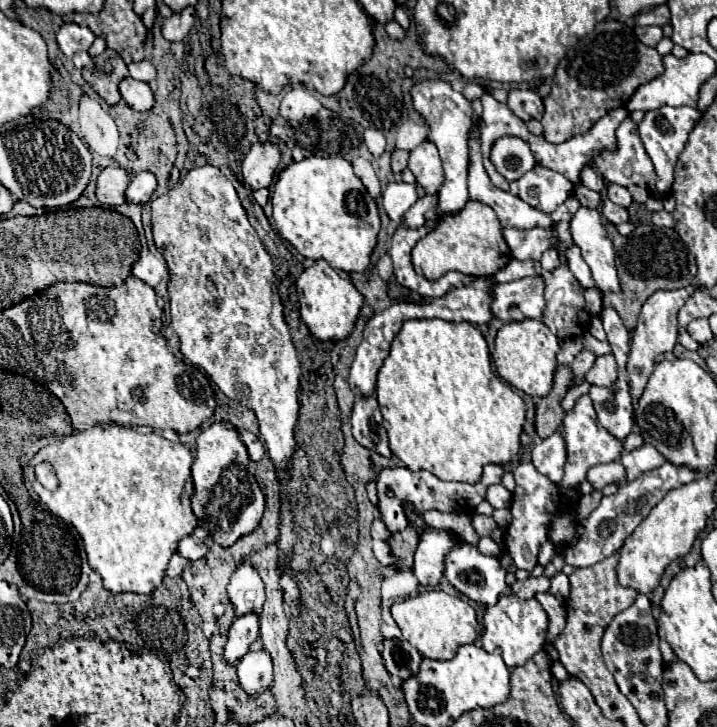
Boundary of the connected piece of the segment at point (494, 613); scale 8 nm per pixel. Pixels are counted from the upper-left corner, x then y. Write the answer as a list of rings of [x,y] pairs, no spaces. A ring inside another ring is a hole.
[[[515,594],[501,596],[501,600],[495,606],[489,606],[483,616],[483,634],[481,634],[483,650],[487,652],[499,650],[503,662],[509,668],[525,664],[539,650],[543,650],[545,636],[547,636],[547,612],[535,598],[523,600]]]

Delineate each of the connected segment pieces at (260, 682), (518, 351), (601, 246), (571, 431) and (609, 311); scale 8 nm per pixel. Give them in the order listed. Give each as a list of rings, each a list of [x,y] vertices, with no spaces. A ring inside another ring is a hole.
[[[263,648],[255,652],[247,652],[237,662],[237,676],[239,676],[241,688],[249,696],[255,696],[265,688],[269,688],[273,682],[273,662],[269,660],[269,654]]]
[[[527,318],[519,322],[509,322],[497,332],[493,362],[497,374],[513,388],[525,392],[531,398],[543,398],[549,394],[549,388],[553,388],[553,376],[557,370],[557,352],[559,352],[557,336],[553,336],[543,322]]]
[[[579,208],[569,222],[573,244],[579,246],[583,260],[591,268],[595,286],[601,292],[617,292],[617,268],[615,268],[615,250],[607,238],[603,218],[597,210]]]
[[[587,394],[581,396],[573,406],[573,410],[567,412],[563,420],[563,438],[567,442],[567,464],[565,464],[565,476],[561,480],[561,486],[579,486],[585,480],[587,470],[591,466],[613,462],[623,452],[621,440],[617,440],[613,434],[609,434],[605,428],[597,424],[597,414]]]
[[[603,308],[601,320],[603,320],[603,328],[607,332],[607,340],[613,348],[617,366],[625,368],[627,354],[629,354],[629,330],[623,326],[621,318],[617,316],[617,312],[613,308]]]

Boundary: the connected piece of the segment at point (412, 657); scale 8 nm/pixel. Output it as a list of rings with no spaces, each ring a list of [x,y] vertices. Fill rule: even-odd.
[[[385,640],[383,642],[383,652],[385,668],[391,676],[399,676],[401,680],[407,680],[409,676],[415,676],[421,666],[421,654],[407,642],[407,640]]]

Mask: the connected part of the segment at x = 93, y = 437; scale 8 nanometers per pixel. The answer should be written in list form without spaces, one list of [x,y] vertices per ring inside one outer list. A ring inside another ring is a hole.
[[[97,424],[85,432],[65,436],[62,440],[41,448],[29,462],[29,480],[33,490],[47,504],[49,511],[59,516],[65,523],[73,524],[83,538],[89,566],[101,574],[103,584],[113,594],[135,592],[151,594],[163,586],[163,576],[171,556],[177,552],[181,538],[193,534],[199,526],[197,516],[191,510],[193,478],[191,478],[193,454],[181,442],[171,442],[153,430],[139,430],[119,424]],[[39,462],[51,462],[55,466],[55,476],[59,488],[53,492],[43,490],[37,482],[33,468]]]

